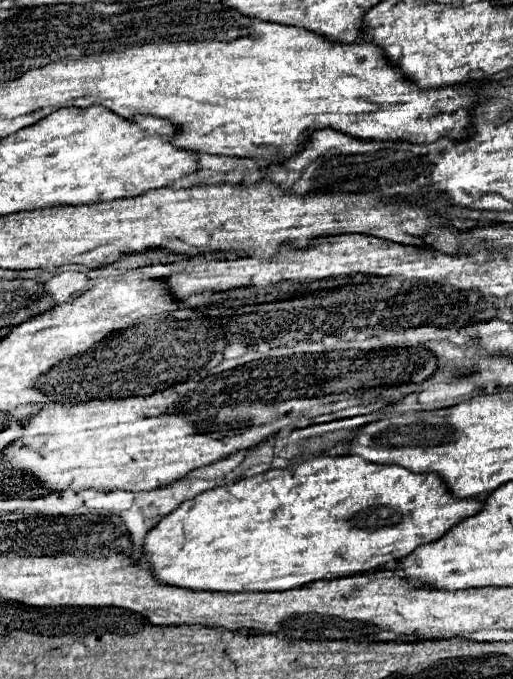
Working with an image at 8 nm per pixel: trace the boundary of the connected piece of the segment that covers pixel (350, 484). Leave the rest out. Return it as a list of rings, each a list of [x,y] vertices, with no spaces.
[[[316,455],[310,459],[294,461],[294,473],[292,469],[268,469],[260,475],[252,475],[246,479],[240,479],[232,485],[222,485],[214,487],[210,491],[200,493],[194,499],[184,501],[174,513],[168,517],[160,519],[160,523],[148,533],[144,541],[144,553],[148,555],[146,565],[154,571],[154,577],[160,579],[162,583],[176,585],[176,587],[186,587],[186,589],[198,589],[198,591],[224,591],[224,593],[238,593],[238,591],[282,591],[282,589],[294,589],[302,587],[306,583],[312,583],[316,579],[322,579],[328,573],[334,575],[356,575],[356,573],[366,573],[372,571],[380,565],[386,565],[390,561],[402,559],[410,555],[418,545],[438,541],[450,527],[458,525],[470,515],[476,515],[484,507],[482,501],[478,499],[462,499],[454,497],[442,477],[438,473],[412,473],[406,467],[400,465],[380,465],[380,463],[370,463],[358,455],[342,455],[342,457],[330,457],[330,455]]]

